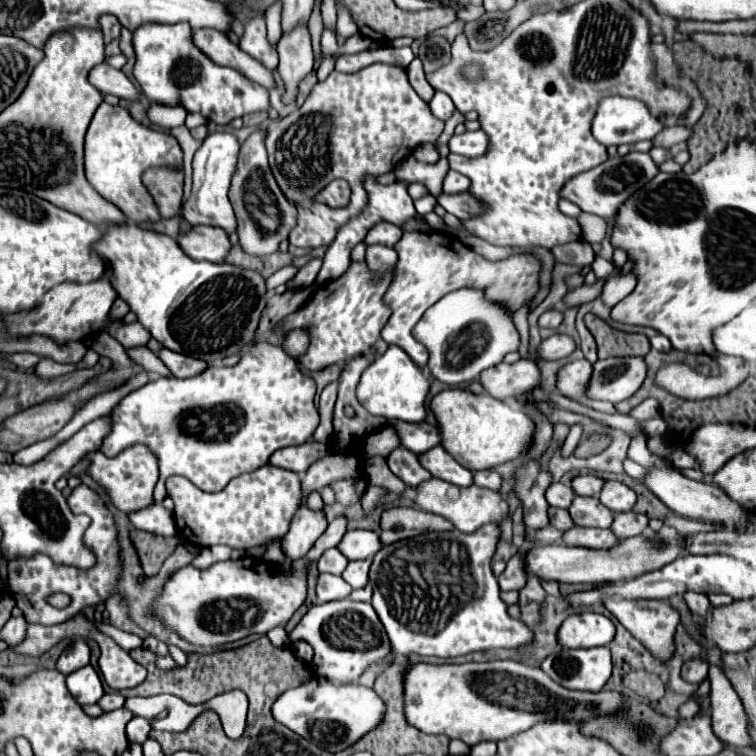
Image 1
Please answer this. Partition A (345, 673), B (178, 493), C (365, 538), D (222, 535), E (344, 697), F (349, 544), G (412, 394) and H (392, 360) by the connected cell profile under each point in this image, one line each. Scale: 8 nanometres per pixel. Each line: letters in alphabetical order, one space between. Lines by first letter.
A
B D
C F
E
G H

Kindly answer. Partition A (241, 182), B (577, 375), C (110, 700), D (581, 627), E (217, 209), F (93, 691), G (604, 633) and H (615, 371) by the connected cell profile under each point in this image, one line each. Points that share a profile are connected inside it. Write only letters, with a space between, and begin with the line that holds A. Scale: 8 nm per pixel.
A
B
C
D G
E
F
H

